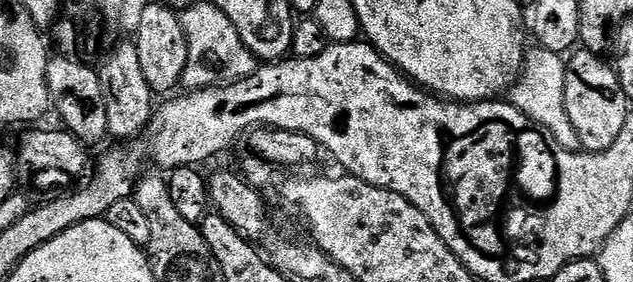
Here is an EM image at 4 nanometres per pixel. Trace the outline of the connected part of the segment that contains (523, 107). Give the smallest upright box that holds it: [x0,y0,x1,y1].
[510,49,579,151]

